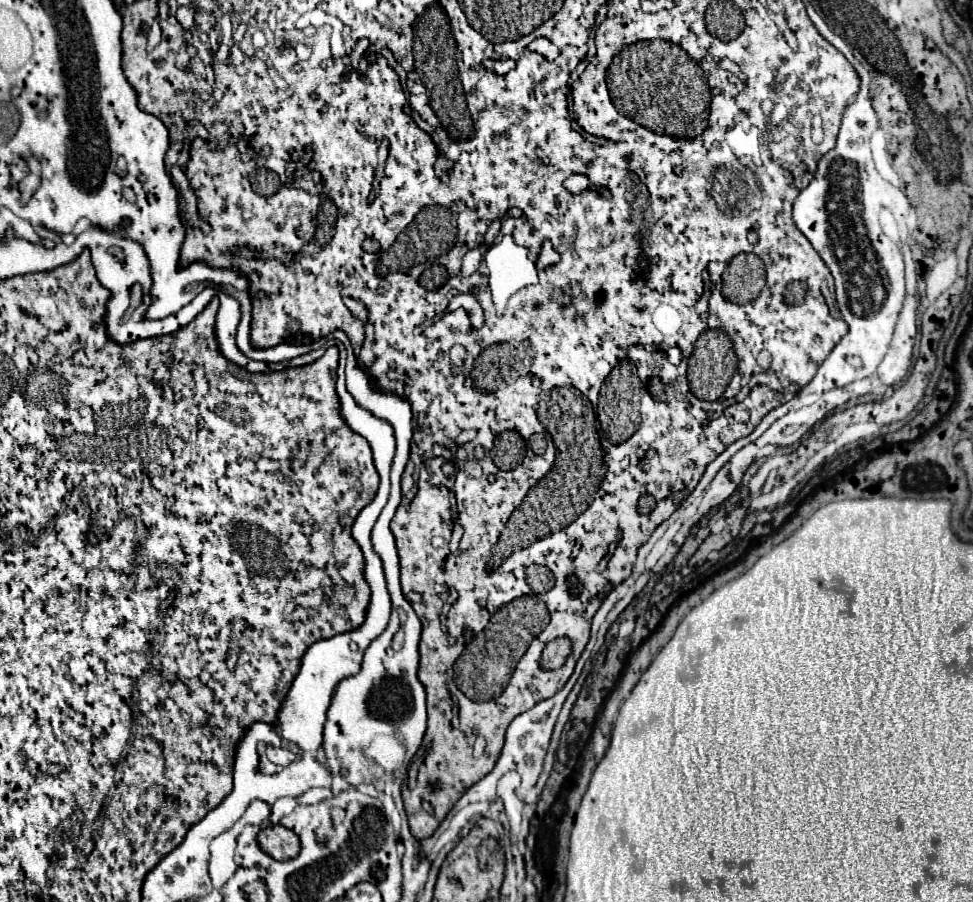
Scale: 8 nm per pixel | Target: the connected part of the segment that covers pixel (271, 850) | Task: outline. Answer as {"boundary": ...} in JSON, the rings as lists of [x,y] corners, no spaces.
{"boundary":[[[272,825],[262,829],[258,833],[258,845],[262,851],[266,851],[270,857],[278,861],[294,859],[300,853],[300,839],[296,837],[294,831],[282,825]]]}

